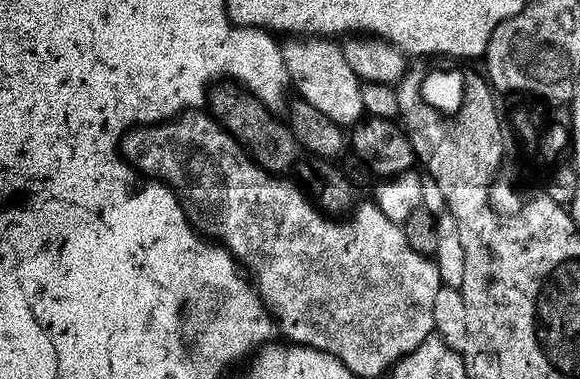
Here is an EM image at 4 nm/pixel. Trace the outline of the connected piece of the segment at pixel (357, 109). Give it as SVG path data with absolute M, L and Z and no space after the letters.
M307 36L302 40L284 41L282 47L287 77L300 99L342 128L354 127L364 117L361 81L345 62L343 48L338 41L327 36Z

